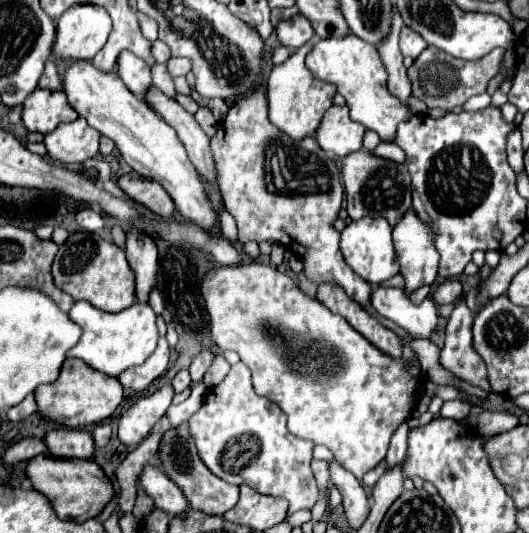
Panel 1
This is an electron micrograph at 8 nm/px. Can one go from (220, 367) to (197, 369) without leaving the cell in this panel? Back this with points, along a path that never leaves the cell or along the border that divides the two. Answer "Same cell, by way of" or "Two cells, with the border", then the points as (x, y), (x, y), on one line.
Two cells, with the border (202, 381), (205, 372), (209, 369), (209, 366), (212, 364), (212, 361), (214, 360), (215, 353)

